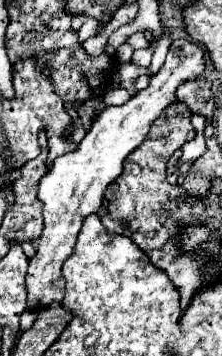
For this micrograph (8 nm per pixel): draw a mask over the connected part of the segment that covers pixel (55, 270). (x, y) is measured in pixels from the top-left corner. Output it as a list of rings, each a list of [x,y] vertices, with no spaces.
[[[179,39],[173,47],[169,47],[167,61],[157,75],[151,77],[151,85],[131,97],[125,105],[107,107],[97,115],[93,127],[79,143],[77,151],[71,151],[63,157],[57,157],[49,173],[41,179],[37,197],[43,203],[43,235],[37,245],[35,257],[29,261],[27,271],[27,305],[31,309],[43,309],[49,303],[61,303],[65,295],[65,279],[61,275],[63,261],[71,255],[77,233],[83,225],[83,219],[91,213],[97,213],[107,185],[111,185],[123,173],[125,157],[143,143],[145,135],[149,133],[153,121],[163,113],[167,105],[175,101],[175,91],[181,83],[195,79],[205,69],[203,49],[191,41]]]

